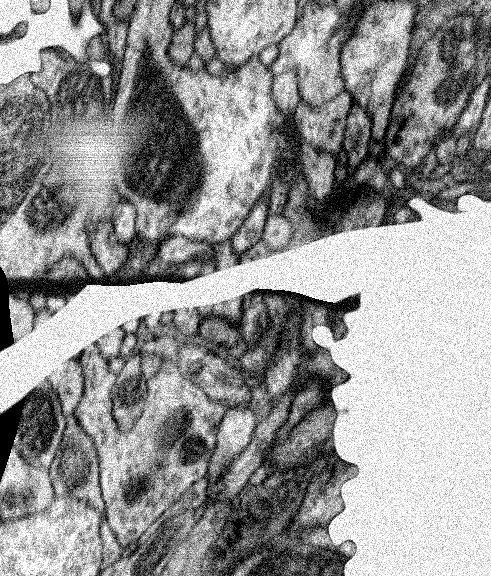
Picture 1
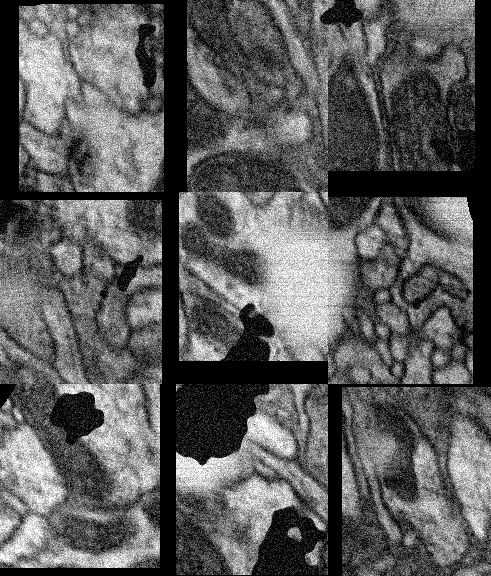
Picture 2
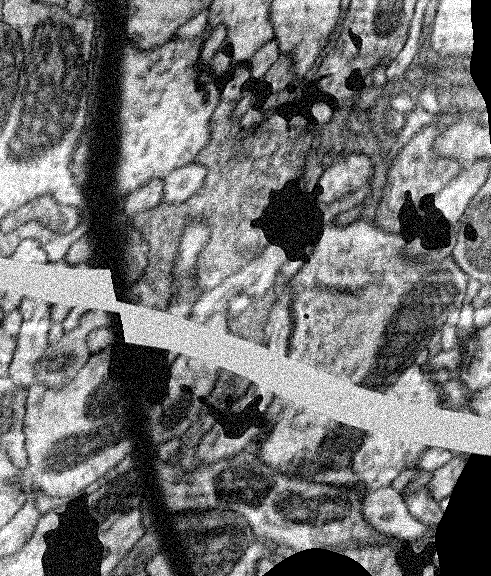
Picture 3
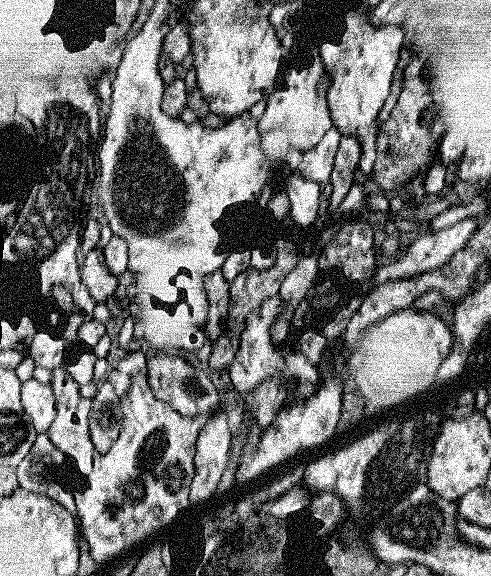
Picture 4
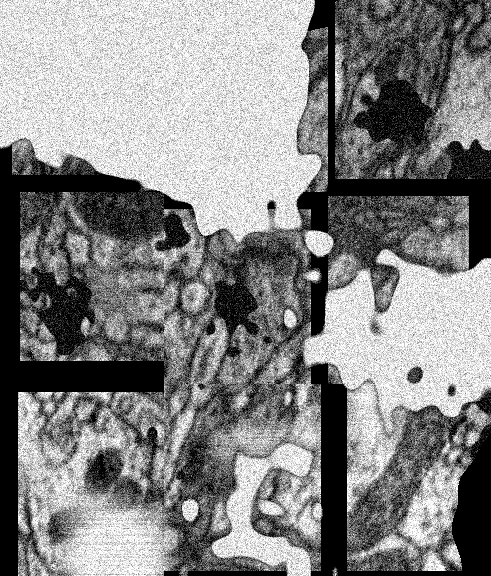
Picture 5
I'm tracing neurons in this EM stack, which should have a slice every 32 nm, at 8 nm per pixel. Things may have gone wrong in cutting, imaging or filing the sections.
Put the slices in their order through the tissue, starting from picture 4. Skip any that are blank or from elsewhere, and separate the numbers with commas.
4, 1, 5, 2, 3

